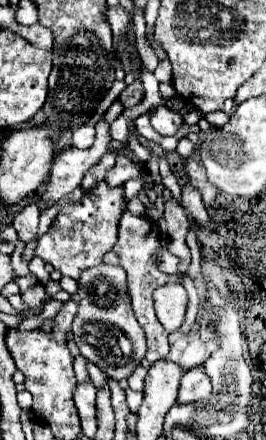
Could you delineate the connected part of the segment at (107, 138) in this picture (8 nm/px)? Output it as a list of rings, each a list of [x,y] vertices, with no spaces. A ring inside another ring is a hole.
[[[100,119],[96,123],[96,141],[90,149],[72,149],[72,147],[64,149],[54,159],[48,185],[44,187],[44,191],[40,191],[40,197],[38,197],[40,209],[54,205],[62,197],[66,197],[70,191],[80,187],[86,171],[98,165],[102,155],[108,151],[110,141],[112,141],[110,123],[106,119]]]

